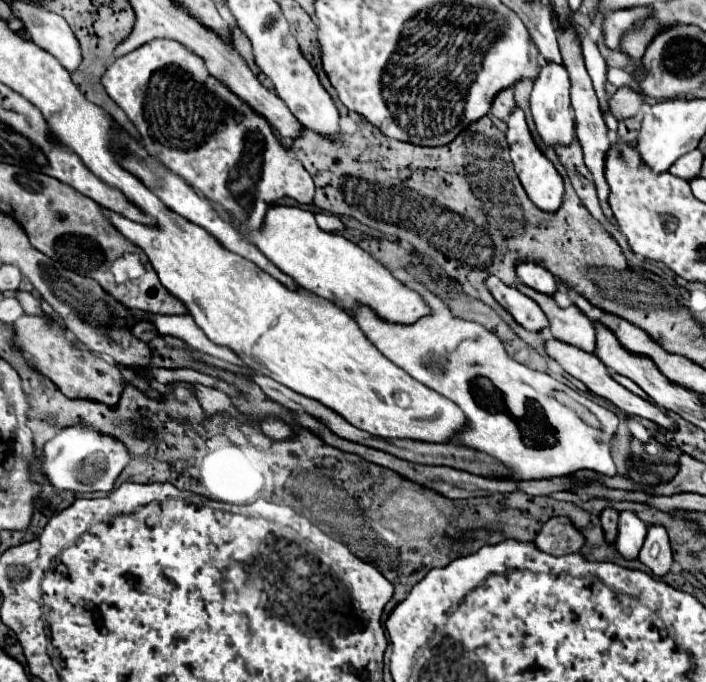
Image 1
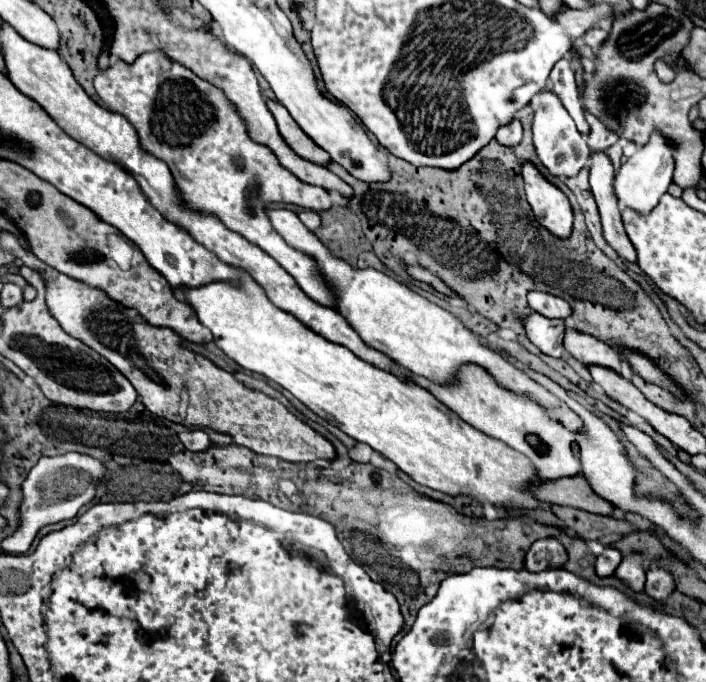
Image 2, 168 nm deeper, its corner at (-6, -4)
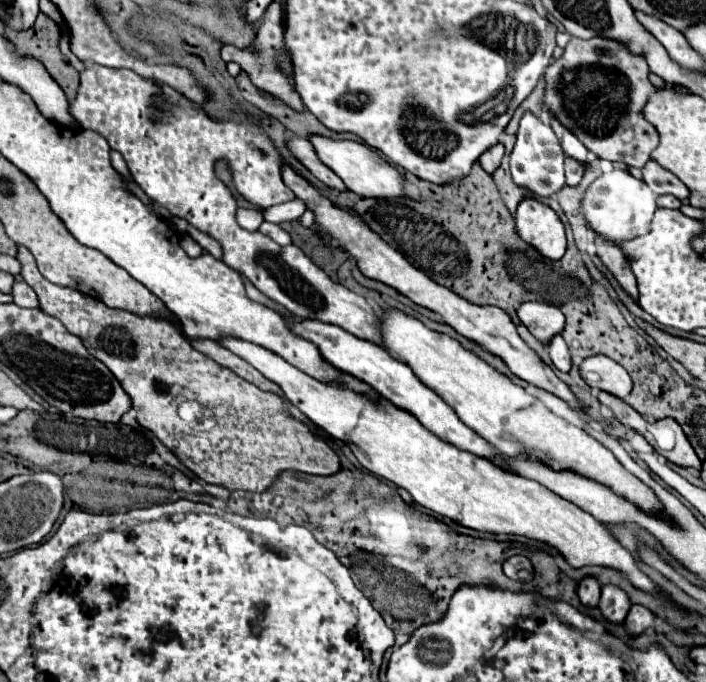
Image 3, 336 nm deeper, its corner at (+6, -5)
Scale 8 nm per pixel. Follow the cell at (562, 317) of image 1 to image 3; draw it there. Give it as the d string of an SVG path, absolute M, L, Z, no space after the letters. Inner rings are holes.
M592 355L580 363L580 377L592 387L600 391L608 391L620 399L624 399L632 389L630 375L610 357Z

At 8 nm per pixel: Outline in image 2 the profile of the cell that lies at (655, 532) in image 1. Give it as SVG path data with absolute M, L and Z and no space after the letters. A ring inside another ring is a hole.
M656 562L652 564L652 568L646 574L646 586L644 592L654 598L660 604L666 604L668 596L674 592L674 580L668 572L664 572Z

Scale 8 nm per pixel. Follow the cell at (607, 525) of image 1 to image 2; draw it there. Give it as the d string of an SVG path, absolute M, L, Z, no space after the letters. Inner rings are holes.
M606 546L606 548L604 548L604 552L602 552L602 554L598 556L598 560L596 560L596 574L598 574L598 576L602 576L602 578L612 576L620 562L622 562L622 556L618 554L618 550L614 550L614 548Z

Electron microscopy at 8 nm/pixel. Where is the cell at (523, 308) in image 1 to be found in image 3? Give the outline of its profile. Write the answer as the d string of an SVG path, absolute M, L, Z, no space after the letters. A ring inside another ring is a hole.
M562 335L554 337L554 339L548 341L548 345L544 345L544 347L546 347L546 351L548 351L552 363L556 365L556 369L560 369L560 371L566 373L566 371L570 369L570 353L568 353L568 347L566 347Z

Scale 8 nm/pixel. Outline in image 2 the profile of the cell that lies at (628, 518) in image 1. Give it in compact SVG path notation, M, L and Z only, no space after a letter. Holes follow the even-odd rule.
M640 554L626 556L616 570L616 578L622 580L634 592L642 592L644 590L644 580L646 580L646 572L642 568L642 556Z

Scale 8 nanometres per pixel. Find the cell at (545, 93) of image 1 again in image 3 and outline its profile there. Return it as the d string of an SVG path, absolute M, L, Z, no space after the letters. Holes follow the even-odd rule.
M526 111L520 129L518 129L518 139L514 145L514 151L510 155L510 171L512 179L520 187L528 187L530 191L548 197L556 193L560 187L564 187L566 177L564 177L564 151L560 149L560 141L556 141L554 129L540 121L532 111Z

